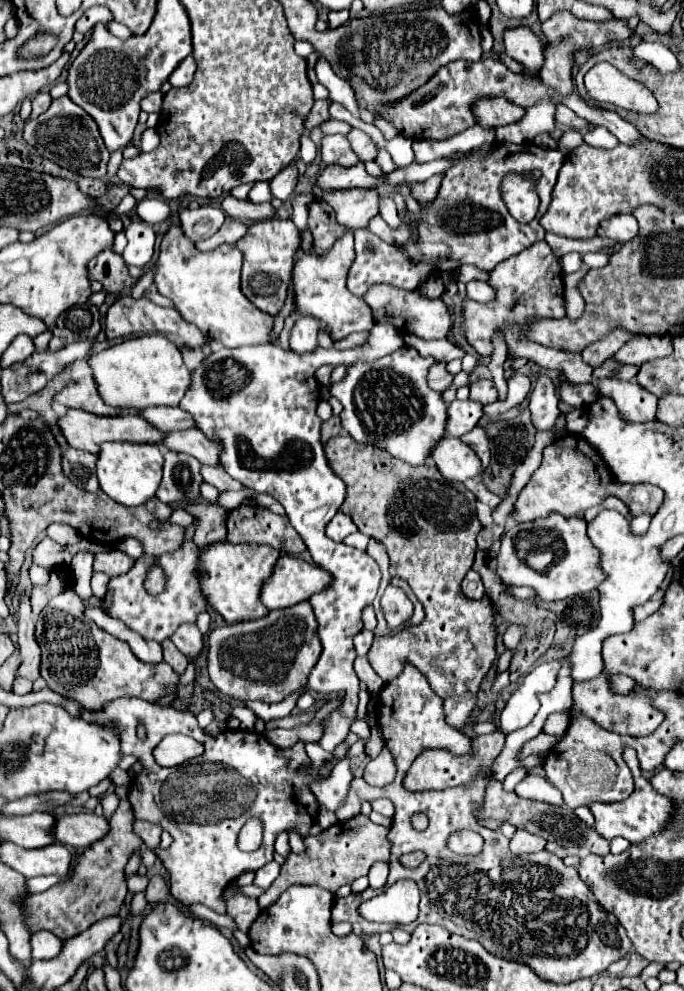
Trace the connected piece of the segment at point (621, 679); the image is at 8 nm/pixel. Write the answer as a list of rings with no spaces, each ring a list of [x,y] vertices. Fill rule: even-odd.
[[[614,676],[614,678],[612,678],[612,686],[614,686],[614,690],[618,690],[620,694],[630,694],[630,692],[638,690],[638,686],[634,684],[634,680],[630,680],[628,676]]]

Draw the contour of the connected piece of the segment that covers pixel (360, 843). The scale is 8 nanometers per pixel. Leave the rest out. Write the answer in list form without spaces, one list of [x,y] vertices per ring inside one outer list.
[[[358,814],[346,822],[338,822],[318,836],[304,838],[306,852],[302,854],[288,854],[286,862],[282,864],[280,876],[272,882],[272,886],[258,898],[260,908],[268,908],[276,902],[276,898],[294,884],[316,884],[324,890],[336,894],[336,890],[344,884],[352,884],[356,878],[366,876],[374,862],[390,862],[390,840],[388,828],[370,822],[368,816]]]

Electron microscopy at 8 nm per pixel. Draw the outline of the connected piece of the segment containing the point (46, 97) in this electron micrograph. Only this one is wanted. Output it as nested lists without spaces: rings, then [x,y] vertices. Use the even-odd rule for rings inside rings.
[[[40,92],[40,94],[32,100],[32,114],[30,114],[30,118],[38,118],[40,114],[44,114],[44,112],[48,110],[50,102],[52,102],[50,94],[48,94],[48,92]]]

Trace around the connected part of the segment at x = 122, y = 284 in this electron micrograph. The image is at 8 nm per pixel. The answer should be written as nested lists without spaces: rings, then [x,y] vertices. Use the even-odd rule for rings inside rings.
[[[102,250],[102,254],[88,262],[88,278],[90,282],[98,280],[104,286],[104,292],[112,296],[130,294],[138,284],[138,278],[130,276],[124,258],[114,250]]]

